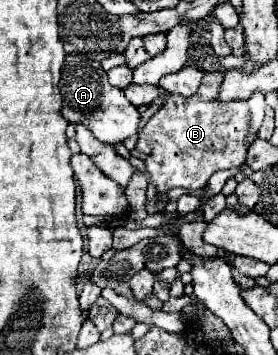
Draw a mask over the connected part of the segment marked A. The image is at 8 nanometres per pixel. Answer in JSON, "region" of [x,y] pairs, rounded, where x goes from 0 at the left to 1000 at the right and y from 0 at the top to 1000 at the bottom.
{"region":[[[241,149],[212,251],[227,268],[219,324],[255,346],[306,352],[356,397],[414,414],[500,369],[507,318],[450,279],[435,251],[385,234],[385,206],[371,200],[363,172]]]}

